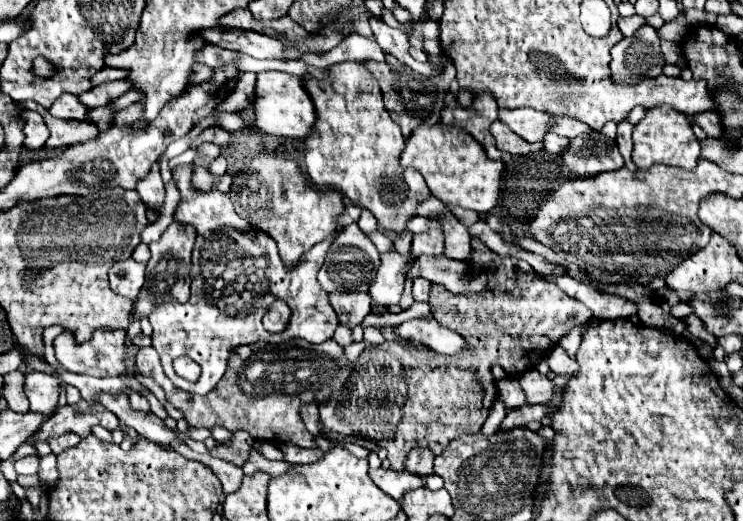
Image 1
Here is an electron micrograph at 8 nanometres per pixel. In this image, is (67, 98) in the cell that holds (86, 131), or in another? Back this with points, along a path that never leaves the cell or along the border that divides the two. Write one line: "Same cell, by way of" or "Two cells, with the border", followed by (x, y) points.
Two cells, with the border (48, 109), (50, 115), (53, 115), (58, 119), (80, 121), (87, 120)

